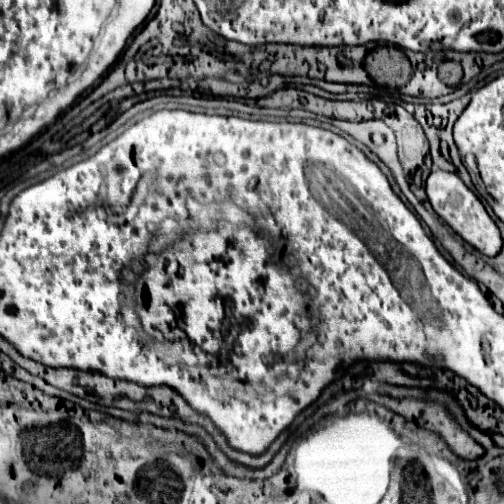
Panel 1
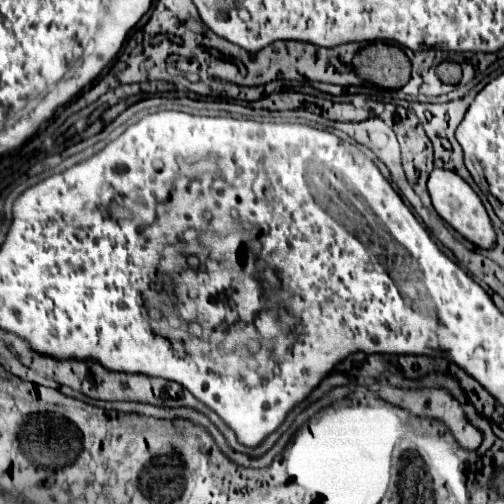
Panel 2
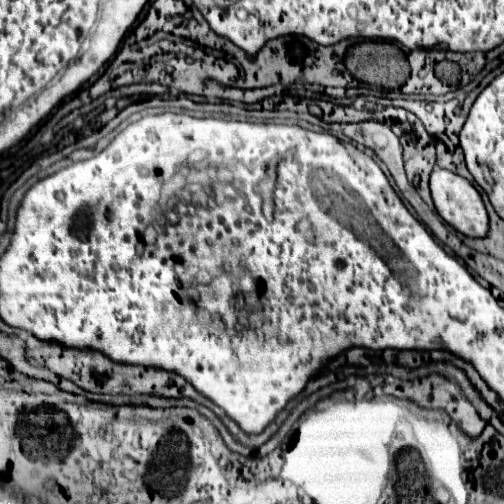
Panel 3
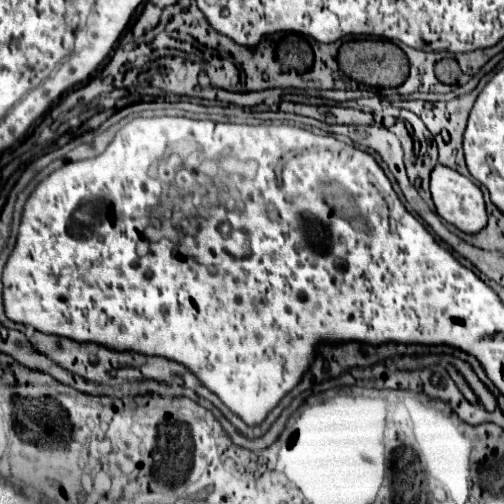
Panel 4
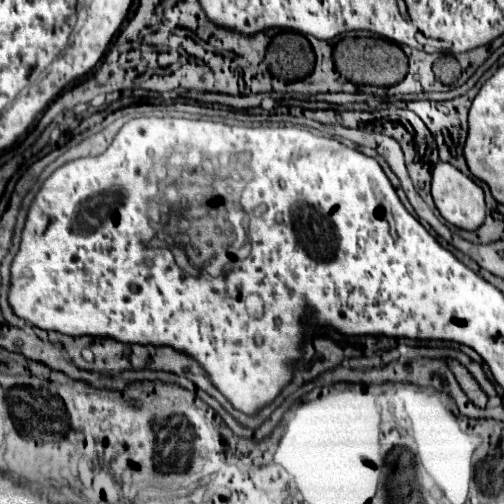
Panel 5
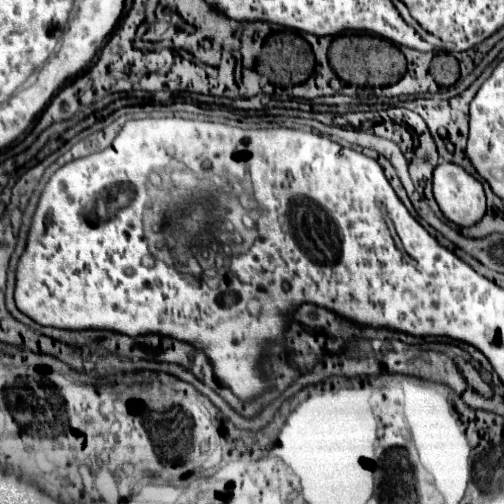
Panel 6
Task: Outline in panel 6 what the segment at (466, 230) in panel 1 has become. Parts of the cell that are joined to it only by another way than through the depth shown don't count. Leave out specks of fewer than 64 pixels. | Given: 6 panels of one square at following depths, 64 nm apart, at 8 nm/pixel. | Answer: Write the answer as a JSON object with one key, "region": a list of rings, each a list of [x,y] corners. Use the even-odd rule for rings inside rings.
{"region":[[[452,162],[434,168],[434,198],[442,214],[458,226],[474,226],[486,212],[482,182]]]}

